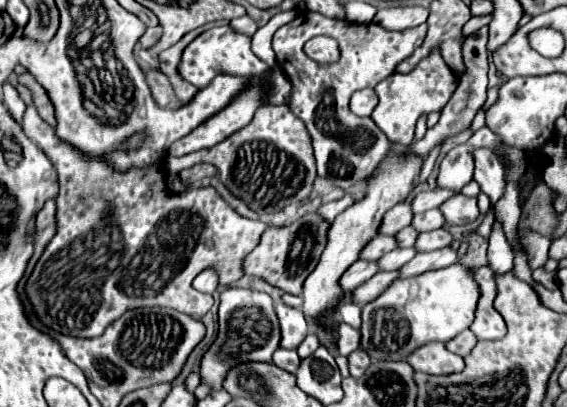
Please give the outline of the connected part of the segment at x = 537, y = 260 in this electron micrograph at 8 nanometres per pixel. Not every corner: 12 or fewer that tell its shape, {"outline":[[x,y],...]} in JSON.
{"outline":[[519,230],[529,252],[529,268],[547,262],[549,238]]}

